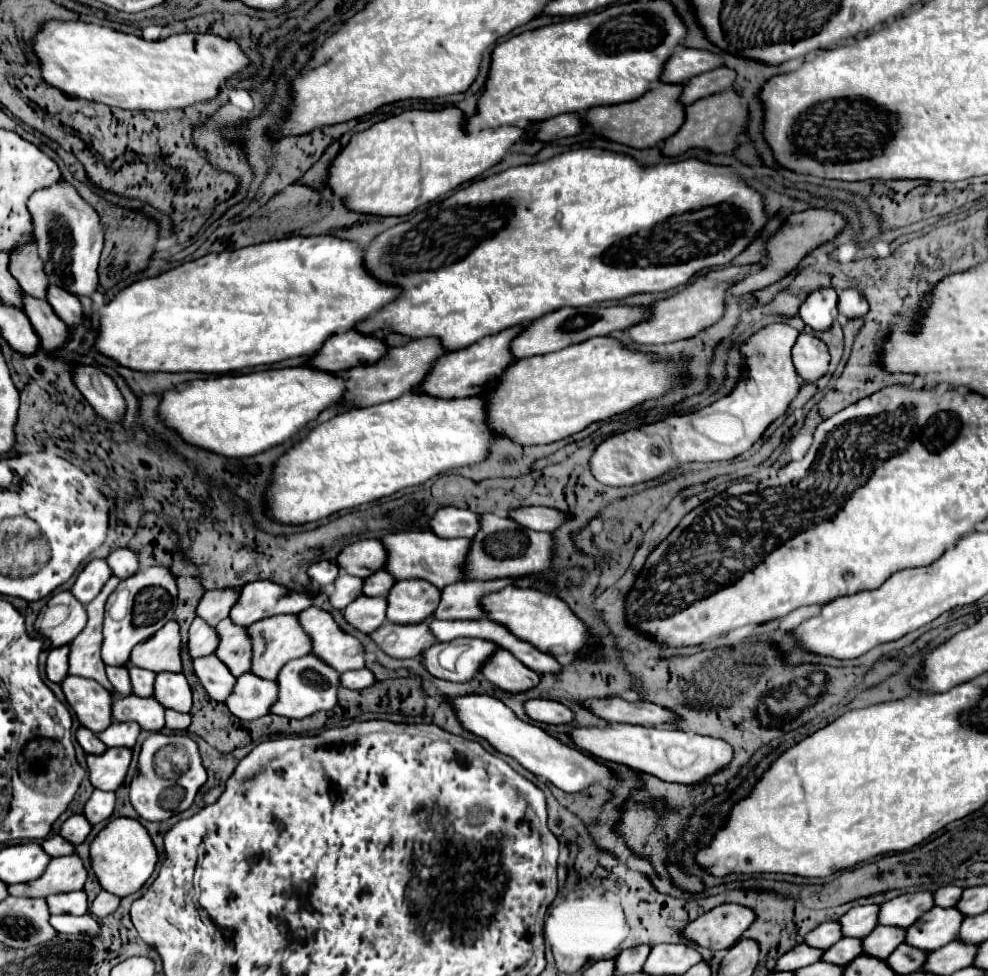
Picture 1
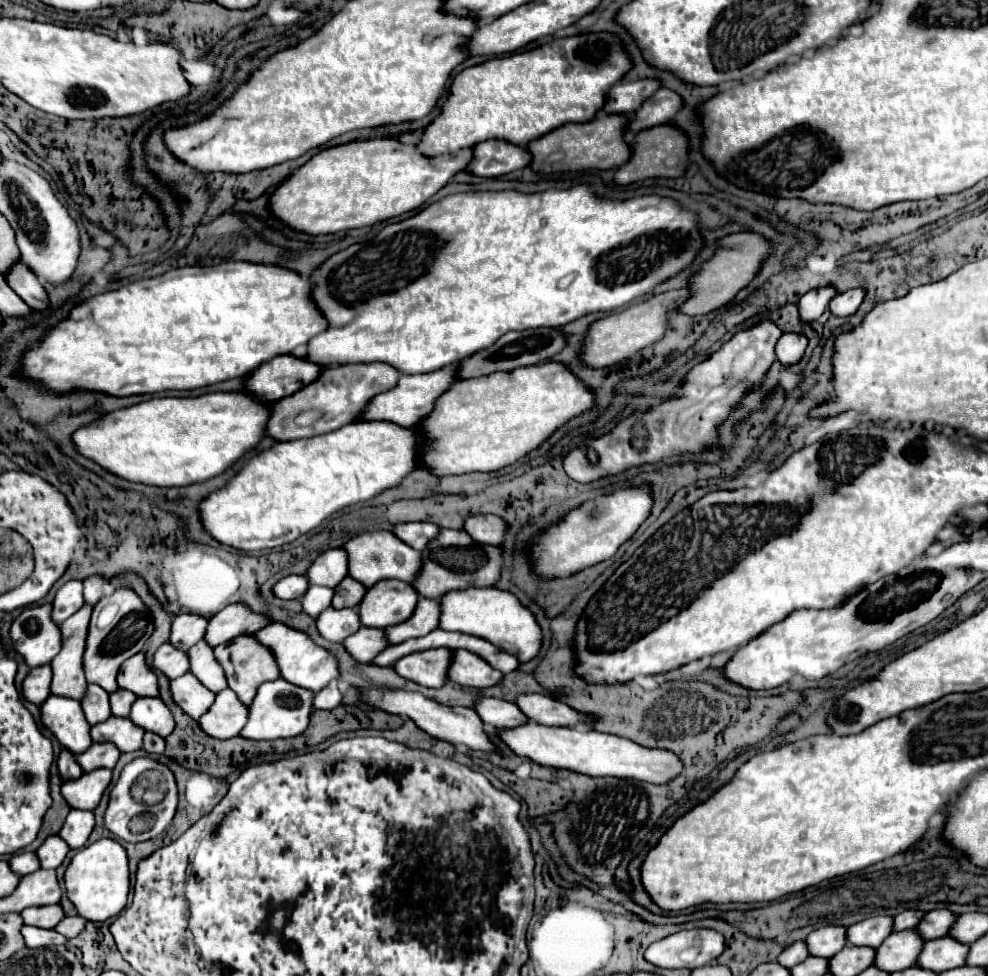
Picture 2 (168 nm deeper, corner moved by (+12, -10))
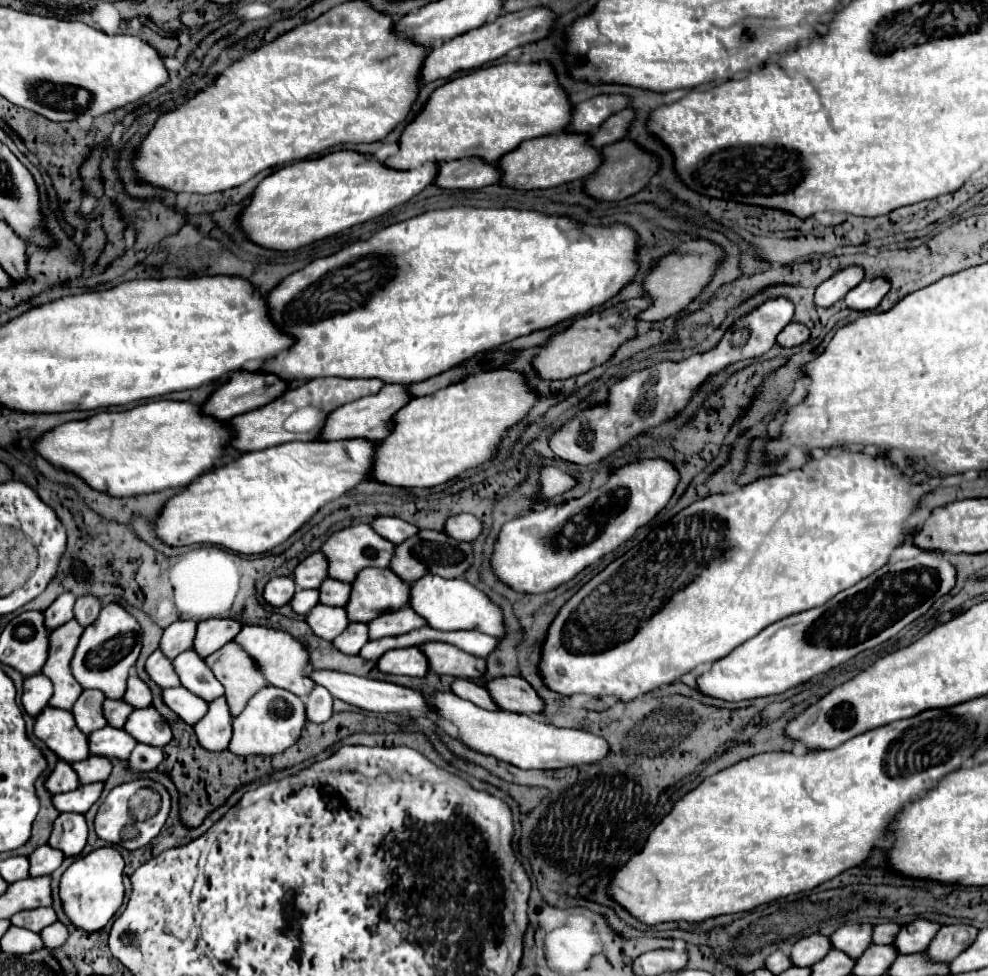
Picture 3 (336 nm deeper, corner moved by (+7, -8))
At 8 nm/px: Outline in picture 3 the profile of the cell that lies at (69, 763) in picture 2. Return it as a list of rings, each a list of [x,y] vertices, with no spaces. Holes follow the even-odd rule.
[[[57,761],[55,769],[51,771],[51,775],[45,781],[45,789],[55,795],[55,793],[67,793],[79,787],[77,781],[77,773],[71,769],[71,765],[67,765],[65,761]]]

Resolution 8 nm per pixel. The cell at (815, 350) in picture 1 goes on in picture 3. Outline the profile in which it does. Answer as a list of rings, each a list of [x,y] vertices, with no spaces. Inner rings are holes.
[[[791,321],[779,335],[777,335],[777,343],[781,347],[795,347],[801,345],[803,341],[809,339],[809,329],[803,323]]]

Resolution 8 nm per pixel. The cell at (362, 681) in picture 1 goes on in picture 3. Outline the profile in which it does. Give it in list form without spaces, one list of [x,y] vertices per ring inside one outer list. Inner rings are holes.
[[[315,687],[305,699],[305,715],[311,723],[325,723],[333,715],[333,697],[325,687]]]

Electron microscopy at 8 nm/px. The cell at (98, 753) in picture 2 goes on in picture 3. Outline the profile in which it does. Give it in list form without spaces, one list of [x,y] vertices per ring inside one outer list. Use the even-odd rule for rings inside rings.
[[[95,755],[87,757],[85,761],[73,763],[71,767],[77,773],[81,785],[89,785],[89,783],[97,783],[97,781],[103,783],[103,781],[107,781],[107,777],[111,773],[111,761],[105,757],[95,757]]]

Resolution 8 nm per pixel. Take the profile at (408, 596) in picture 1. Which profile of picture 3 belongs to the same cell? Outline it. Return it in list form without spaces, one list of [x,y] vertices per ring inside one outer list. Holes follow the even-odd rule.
[[[361,569],[357,581],[351,583],[349,605],[345,605],[349,621],[369,623],[383,611],[393,611],[409,603],[409,585],[391,569]]]

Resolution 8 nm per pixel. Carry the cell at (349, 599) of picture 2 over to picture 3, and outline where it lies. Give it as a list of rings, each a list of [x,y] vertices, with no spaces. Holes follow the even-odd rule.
[[[325,579],[319,589],[319,603],[331,607],[345,607],[345,603],[349,601],[349,593],[351,593],[351,585],[343,581]]]

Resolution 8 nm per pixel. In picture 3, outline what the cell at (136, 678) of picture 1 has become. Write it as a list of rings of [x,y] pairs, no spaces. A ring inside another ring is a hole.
[[[105,699],[103,701],[103,717],[107,719],[107,725],[115,727],[115,729],[121,729],[127,721],[127,717],[131,715],[131,705],[127,705],[123,699]]]

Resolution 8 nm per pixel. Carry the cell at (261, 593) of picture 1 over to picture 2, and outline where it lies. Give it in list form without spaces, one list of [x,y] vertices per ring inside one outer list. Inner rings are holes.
[[[232,603],[210,619],[204,639],[216,647],[220,643],[232,641],[236,635],[254,635],[254,631],[264,629],[268,623],[272,623],[268,615],[256,613],[246,603]]]

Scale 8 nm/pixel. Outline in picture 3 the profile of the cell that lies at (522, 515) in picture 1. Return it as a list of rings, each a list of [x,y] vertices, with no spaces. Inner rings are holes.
[[[455,515],[445,521],[443,531],[457,541],[473,541],[481,533],[481,521],[473,515]]]

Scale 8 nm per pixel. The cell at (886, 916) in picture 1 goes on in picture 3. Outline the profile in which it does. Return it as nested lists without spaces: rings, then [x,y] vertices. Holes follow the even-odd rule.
[[[843,925],[829,939],[833,941],[833,949],[857,959],[871,945],[871,929],[873,925]]]

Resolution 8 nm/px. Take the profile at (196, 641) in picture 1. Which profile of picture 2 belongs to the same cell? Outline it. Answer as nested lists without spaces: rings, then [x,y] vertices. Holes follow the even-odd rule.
[[[164,643],[154,653],[154,669],[162,671],[168,679],[176,679],[188,673],[188,653],[172,647],[172,643]]]

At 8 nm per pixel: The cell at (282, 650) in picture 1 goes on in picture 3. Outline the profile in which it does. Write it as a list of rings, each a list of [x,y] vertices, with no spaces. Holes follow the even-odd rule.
[[[233,641],[205,657],[205,665],[209,665],[217,681],[225,687],[225,699],[233,717],[237,717],[247,701],[267,685],[251,657]]]

